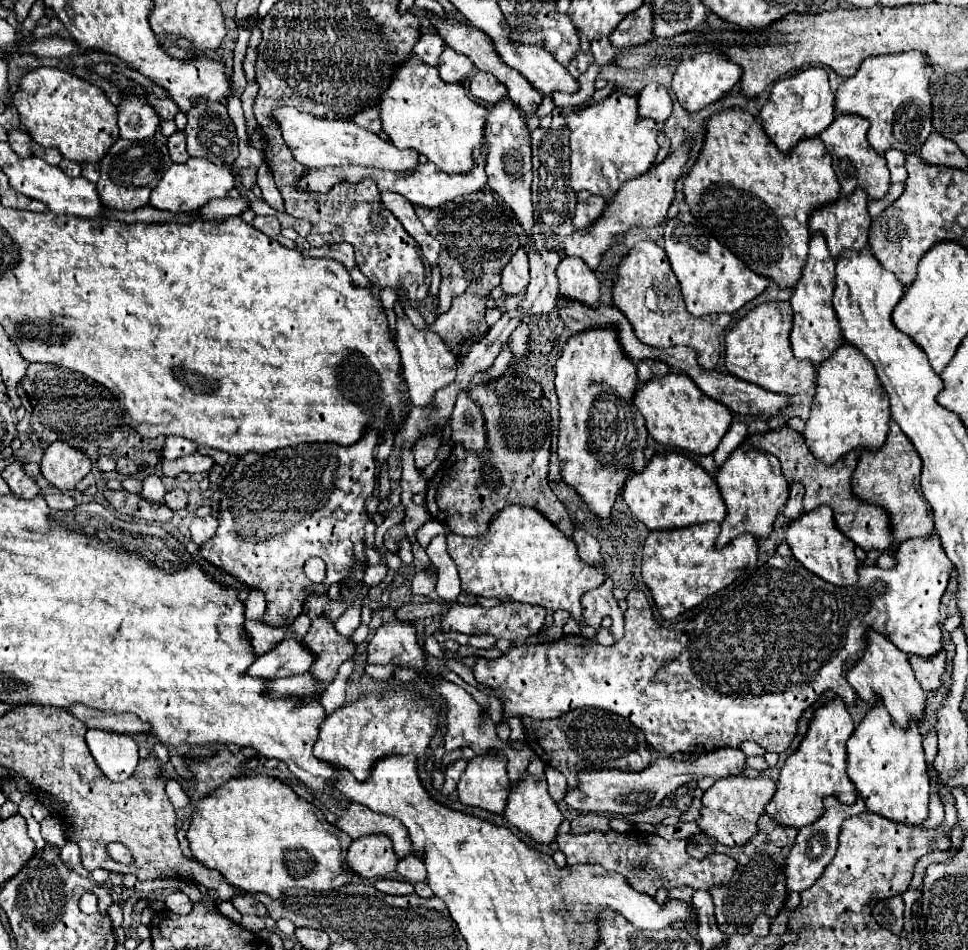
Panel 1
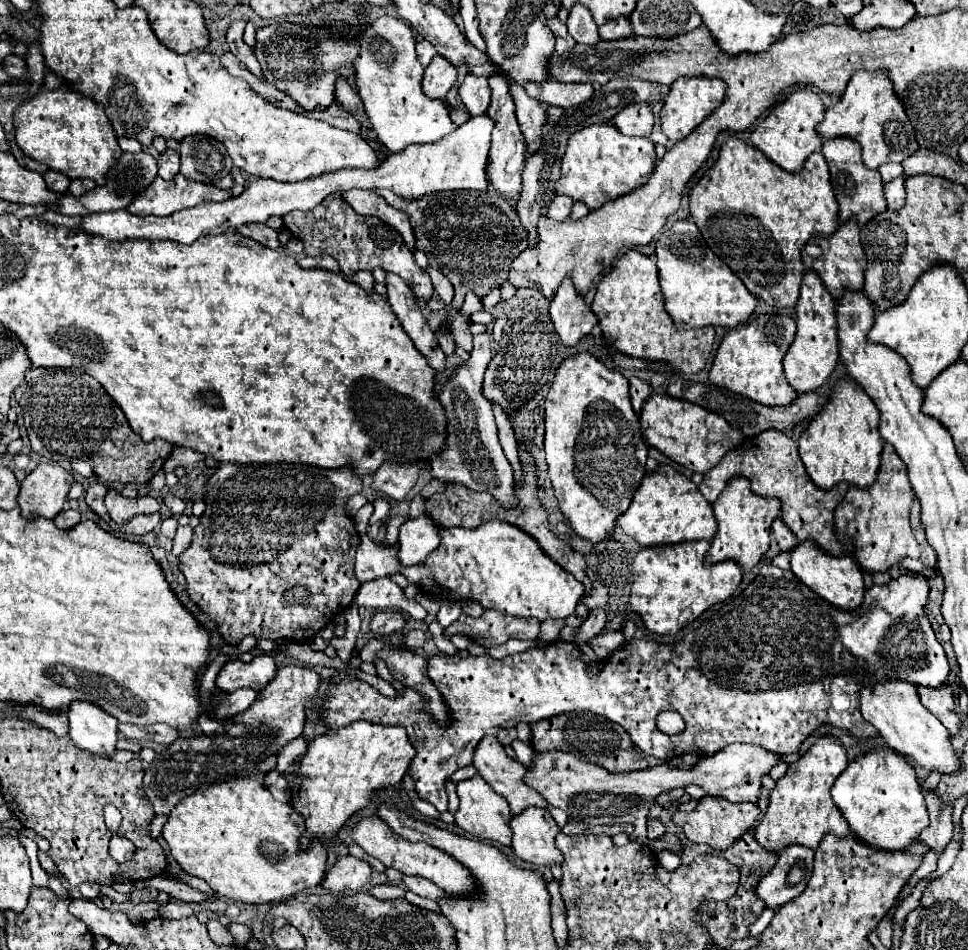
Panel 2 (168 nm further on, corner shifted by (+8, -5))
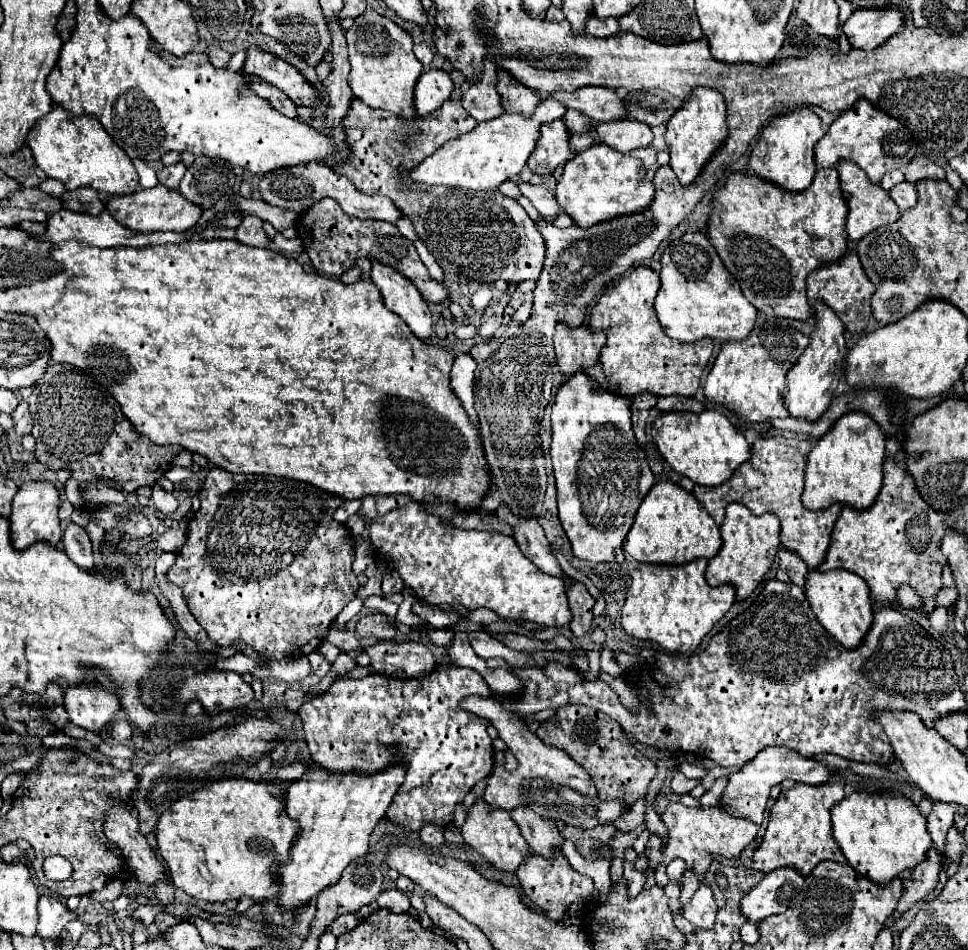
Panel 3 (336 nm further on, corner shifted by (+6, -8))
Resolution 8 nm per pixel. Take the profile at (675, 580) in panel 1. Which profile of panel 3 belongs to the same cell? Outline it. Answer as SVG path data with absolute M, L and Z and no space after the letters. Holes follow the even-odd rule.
M694 559L684 565L654 565L638 563L632 571L632 587L620 613L620 623L628 635L650 639L672 653L692 653L702 637L726 615L736 601L732 585L710 587L704 577L706 559Z

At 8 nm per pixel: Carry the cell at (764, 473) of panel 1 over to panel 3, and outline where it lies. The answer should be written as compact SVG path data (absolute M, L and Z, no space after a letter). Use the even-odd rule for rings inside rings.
M730 503L726 507L726 517L720 525L720 533L724 543L708 563L706 581L710 585L730 583L736 589L736 597L746 599L764 579L776 557L776 551L780 549L780 519L776 517L776 513L764 513L756 517L742 503Z

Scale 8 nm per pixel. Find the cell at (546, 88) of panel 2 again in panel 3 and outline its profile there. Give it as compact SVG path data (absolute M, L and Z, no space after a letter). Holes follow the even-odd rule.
M582 87L582 89L576 89L572 93L556 91L550 97L560 101L566 109L582 111L586 117L590 117L596 123L624 119L624 115L626 115L622 101L608 87Z

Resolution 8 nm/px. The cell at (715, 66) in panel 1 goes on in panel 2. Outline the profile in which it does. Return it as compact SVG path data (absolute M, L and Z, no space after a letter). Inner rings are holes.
M702 76L678 78L670 86L662 112L660 112L662 132L668 136L670 142L682 142L682 138L686 138L694 128L698 128L700 122L704 122L722 104L724 94L726 94L726 84L722 80L712 80L712 78L702 78Z

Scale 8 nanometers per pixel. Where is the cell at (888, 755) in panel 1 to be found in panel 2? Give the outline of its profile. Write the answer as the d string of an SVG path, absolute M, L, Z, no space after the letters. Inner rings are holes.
M872 750L848 764L832 786L832 802L850 826L850 834L876 850L906 850L928 826L926 800L914 768L892 750Z

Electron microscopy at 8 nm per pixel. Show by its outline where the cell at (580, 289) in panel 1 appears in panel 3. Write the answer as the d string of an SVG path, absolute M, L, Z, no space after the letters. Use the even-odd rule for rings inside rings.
M564 323L556 325L554 331L554 349L556 349L556 363L564 375L572 375L584 371L586 367L594 365L600 349L606 341L604 331L592 331L588 325L570 327Z

